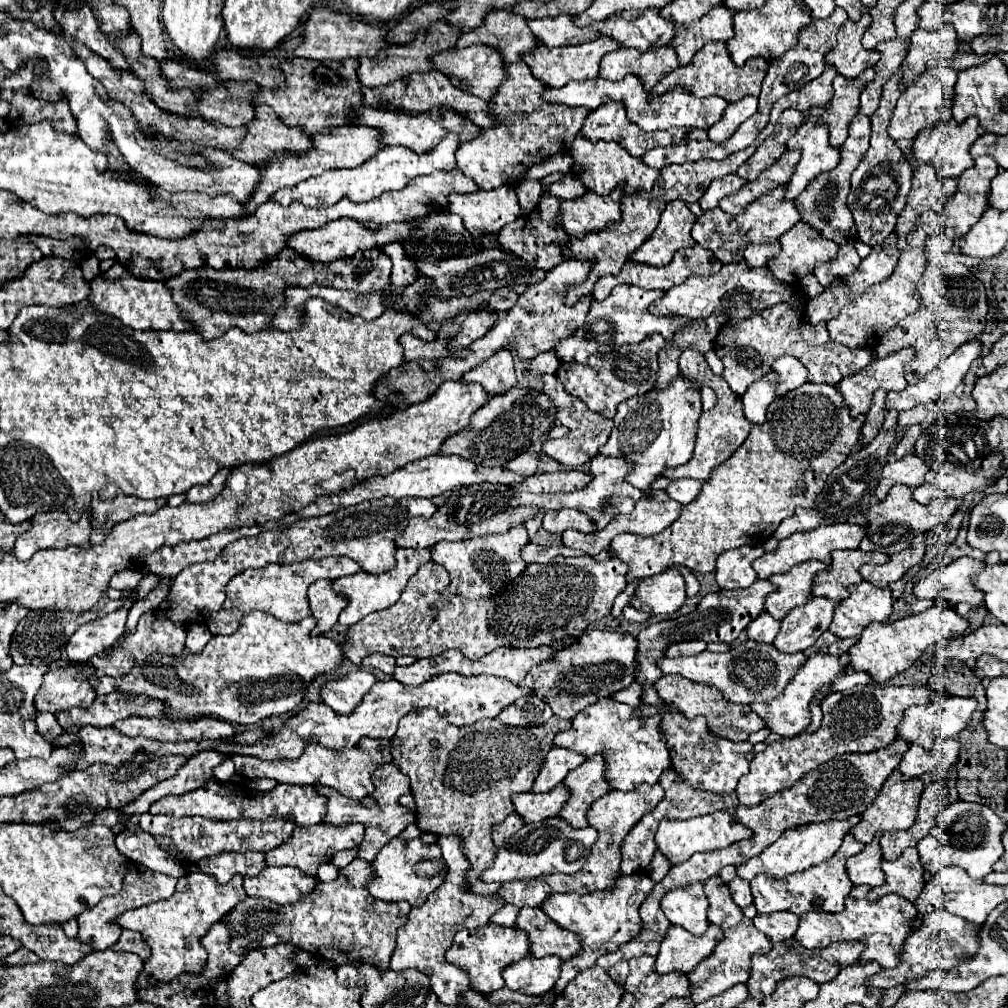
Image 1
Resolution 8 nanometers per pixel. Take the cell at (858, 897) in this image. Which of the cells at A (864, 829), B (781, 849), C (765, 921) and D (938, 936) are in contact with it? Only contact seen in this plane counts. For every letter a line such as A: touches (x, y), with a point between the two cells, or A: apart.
A: apart
B: apart
C: touches (797, 927)
D: touches (900, 953)

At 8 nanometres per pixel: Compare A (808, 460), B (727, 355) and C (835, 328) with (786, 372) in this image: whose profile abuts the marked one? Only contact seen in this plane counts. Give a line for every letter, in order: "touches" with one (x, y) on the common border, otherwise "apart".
A: touches (793, 389)
B: touches (796, 359)
C: apart

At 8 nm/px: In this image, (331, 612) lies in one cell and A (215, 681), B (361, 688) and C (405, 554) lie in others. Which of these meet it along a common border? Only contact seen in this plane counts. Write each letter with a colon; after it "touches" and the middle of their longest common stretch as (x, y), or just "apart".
A: touches (316, 634)
B: apart
C: touches (341, 596)

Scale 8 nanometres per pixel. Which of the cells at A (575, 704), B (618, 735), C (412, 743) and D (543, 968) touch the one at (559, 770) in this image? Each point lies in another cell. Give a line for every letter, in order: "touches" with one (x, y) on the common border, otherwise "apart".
A: apart
B: touches (570, 749)
C: touches (540, 768)
D: apart

